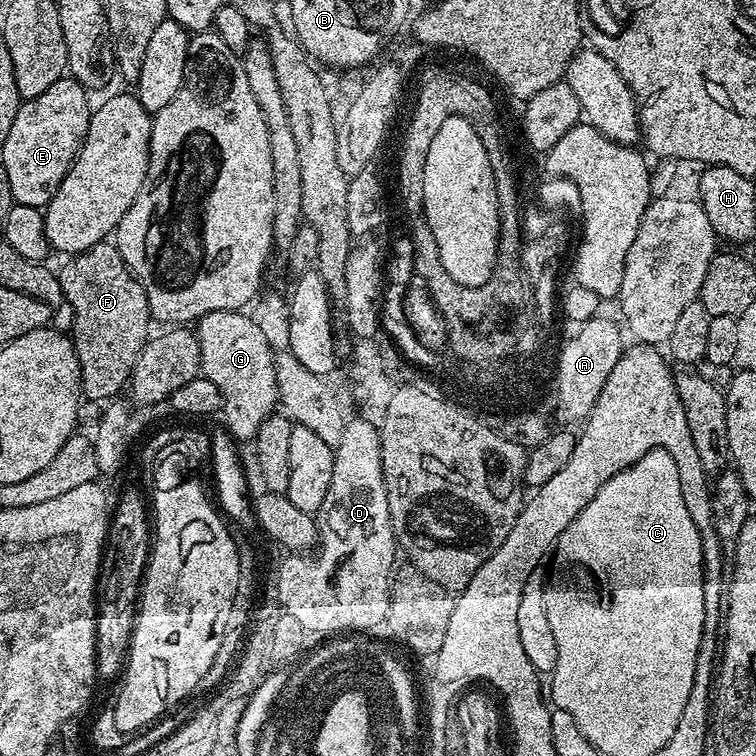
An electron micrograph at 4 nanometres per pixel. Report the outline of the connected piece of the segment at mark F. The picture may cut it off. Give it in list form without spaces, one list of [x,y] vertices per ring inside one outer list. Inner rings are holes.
[[[105,242],[102,244],[95,244],[90,246],[90,250],[85,252],[77,252],[64,264],[64,269],[59,269],[58,275],[60,277],[60,289],[64,291],[64,298],[70,302],[70,306],[74,306],[74,326],[70,333],[70,339],[73,346],[76,347],[76,357],[80,363],[80,391],[85,397],[88,396],[92,400],[104,400],[103,402],[111,401],[113,398],[119,397],[120,391],[125,391],[126,385],[132,379],[132,371],[138,362],[138,354],[143,350],[145,344],[150,339],[150,331],[148,332],[148,320],[150,321],[150,313],[148,310],[148,299],[144,293],[144,288],[136,281],[132,271],[126,266],[126,262],[122,258],[122,254],[115,246],[115,243]]]

